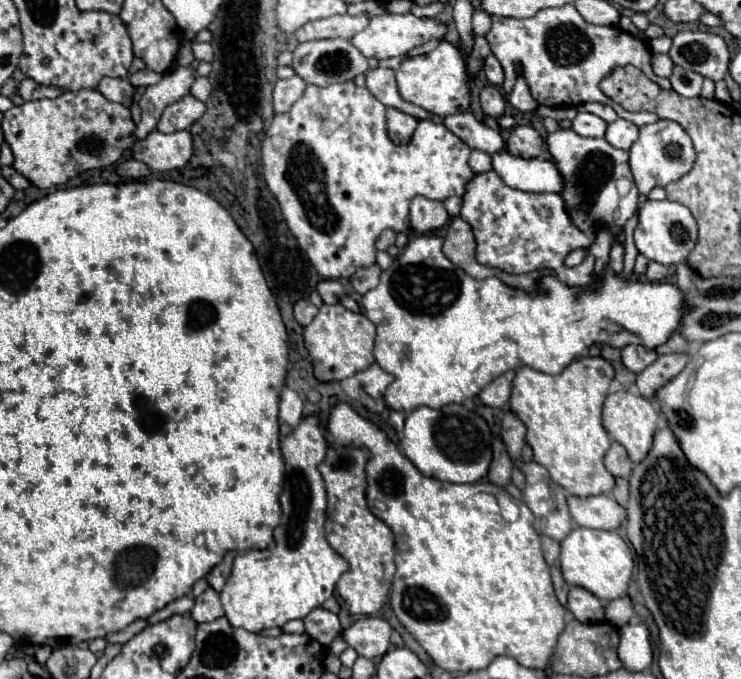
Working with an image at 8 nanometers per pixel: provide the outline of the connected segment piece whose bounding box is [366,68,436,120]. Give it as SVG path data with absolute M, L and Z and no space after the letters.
M374 68L366 74L366 88L384 104L384 106L392 106L392 108L398 108L410 116L414 116L416 120L436 120L432 112L420 108L420 106L414 106L406 100L400 98L398 94L398 86L396 86L396 80L392 76L392 70L390 68Z

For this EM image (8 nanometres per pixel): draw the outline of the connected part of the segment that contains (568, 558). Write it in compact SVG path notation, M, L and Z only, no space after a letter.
M574 522L572 532L560 542L560 548L562 548L560 550L560 570L564 574L564 580L570 586L582 586L582 588L590 590L592 594L596 594L600 600L614 600L614 598L620 598L628 592L634 560L632 560L632 552L628 548L628 544L618 536L618 532L614 532L614 530L592 530L592 528L578 526Z

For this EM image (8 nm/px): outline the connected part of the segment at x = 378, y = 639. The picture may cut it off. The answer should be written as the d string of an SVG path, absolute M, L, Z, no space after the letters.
M366 616L356 620L352 626L344 628L340 634L348 646L352 646L364 658L384 656L390 646L390 624L376 616Z

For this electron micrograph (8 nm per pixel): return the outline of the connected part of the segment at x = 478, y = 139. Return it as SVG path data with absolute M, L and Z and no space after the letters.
M472 112L446 116L444 126L450 132L454 132L456 136L460 136L460 140L464 140L464 144L468 144L468 148L472 148L472 150L482 150L486 154L494 154L504 148L504 140L502 140L500 132L496 132L496 130L488 128L484 122L476 120L476 116Z

